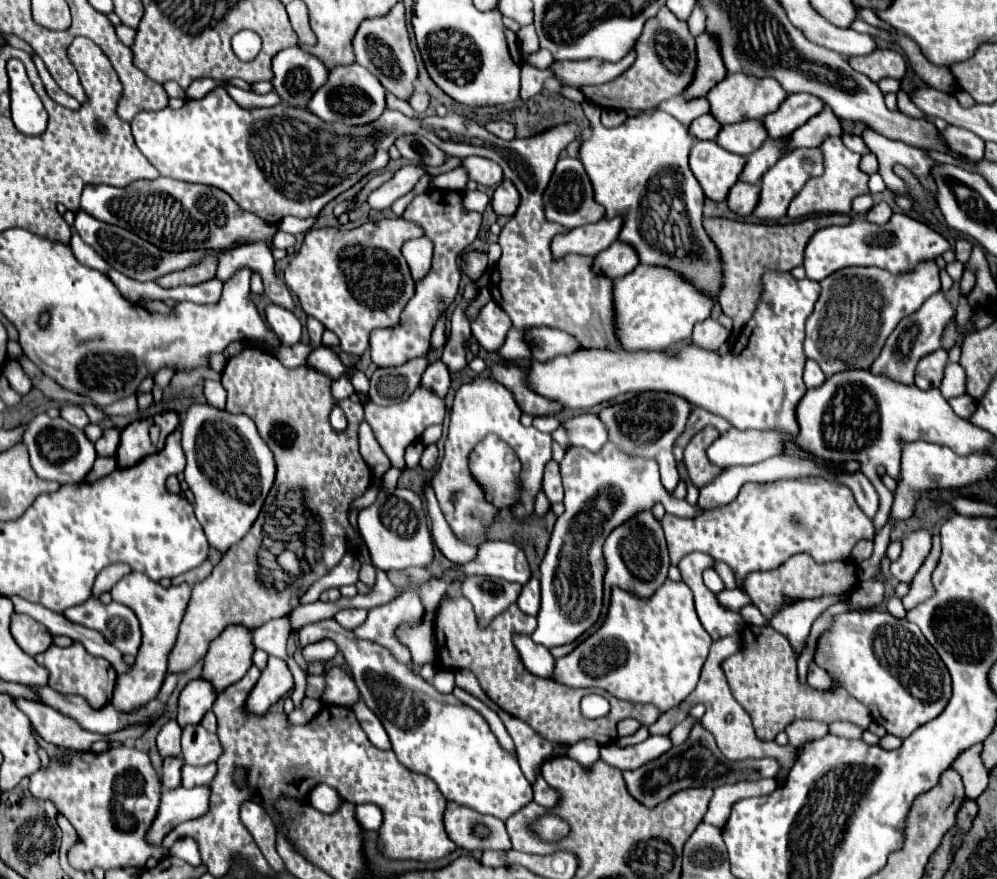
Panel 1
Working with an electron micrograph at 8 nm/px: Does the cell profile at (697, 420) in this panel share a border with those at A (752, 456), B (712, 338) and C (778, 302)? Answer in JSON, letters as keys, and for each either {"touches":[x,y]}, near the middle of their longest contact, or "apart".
{"A":{"touches":[726,431]},"B":"apart","C":{"touches":[714,414]}}

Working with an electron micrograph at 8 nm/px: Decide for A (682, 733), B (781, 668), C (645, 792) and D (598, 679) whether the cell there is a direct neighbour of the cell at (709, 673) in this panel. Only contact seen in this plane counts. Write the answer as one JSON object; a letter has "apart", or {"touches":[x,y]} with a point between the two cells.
{"A":{"touches":[678,724]},"B":{"touches":[738,701]},"C":{"touches":[715,740]},"D":{"touches":[697,682]}}

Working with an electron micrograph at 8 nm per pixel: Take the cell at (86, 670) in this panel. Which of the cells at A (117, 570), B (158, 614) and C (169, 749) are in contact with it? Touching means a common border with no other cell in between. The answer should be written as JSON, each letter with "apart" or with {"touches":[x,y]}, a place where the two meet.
{"A":"apart","B":{"touches":[113,687]},"C":"apart"}

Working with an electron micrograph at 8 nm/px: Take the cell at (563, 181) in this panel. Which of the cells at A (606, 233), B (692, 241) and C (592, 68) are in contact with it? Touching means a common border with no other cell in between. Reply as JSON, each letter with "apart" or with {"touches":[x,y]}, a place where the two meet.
{"A":{"touches":[585,225]},"B":{"touches":[591,187]},"C":"apart"}

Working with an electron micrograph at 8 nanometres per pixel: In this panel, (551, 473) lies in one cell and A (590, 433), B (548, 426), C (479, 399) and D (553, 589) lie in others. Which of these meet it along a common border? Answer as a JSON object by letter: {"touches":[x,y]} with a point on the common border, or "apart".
{"A":"apart","B":"apart","C":{"touches":[543,474]},"D":{"touches":[561,481]}}

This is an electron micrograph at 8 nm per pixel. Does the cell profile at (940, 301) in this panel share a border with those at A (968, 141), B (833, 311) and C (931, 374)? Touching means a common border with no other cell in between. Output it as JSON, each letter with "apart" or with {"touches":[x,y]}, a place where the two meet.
{"A":"apart","B":{"touches":[899,322]},"C":{"touches":[921,359]}}

